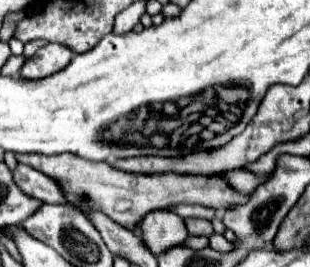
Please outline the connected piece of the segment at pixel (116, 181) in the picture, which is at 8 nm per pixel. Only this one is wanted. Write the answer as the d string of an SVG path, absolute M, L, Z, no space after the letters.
M16 154L18 163L30 165L48 177L54 177L72 203L80 203L82 197L88 197L90 209L100 209L126 229L132 229L140 223L140 219L154 209L168 209L176 203L198 203L212 209L224 209L228 205L244 203L246 197L232 191L220 177L216 175L178 175L178 173L160 173L160 175L136 175L110 167L108 163L94 163L80 159L78 155Z

